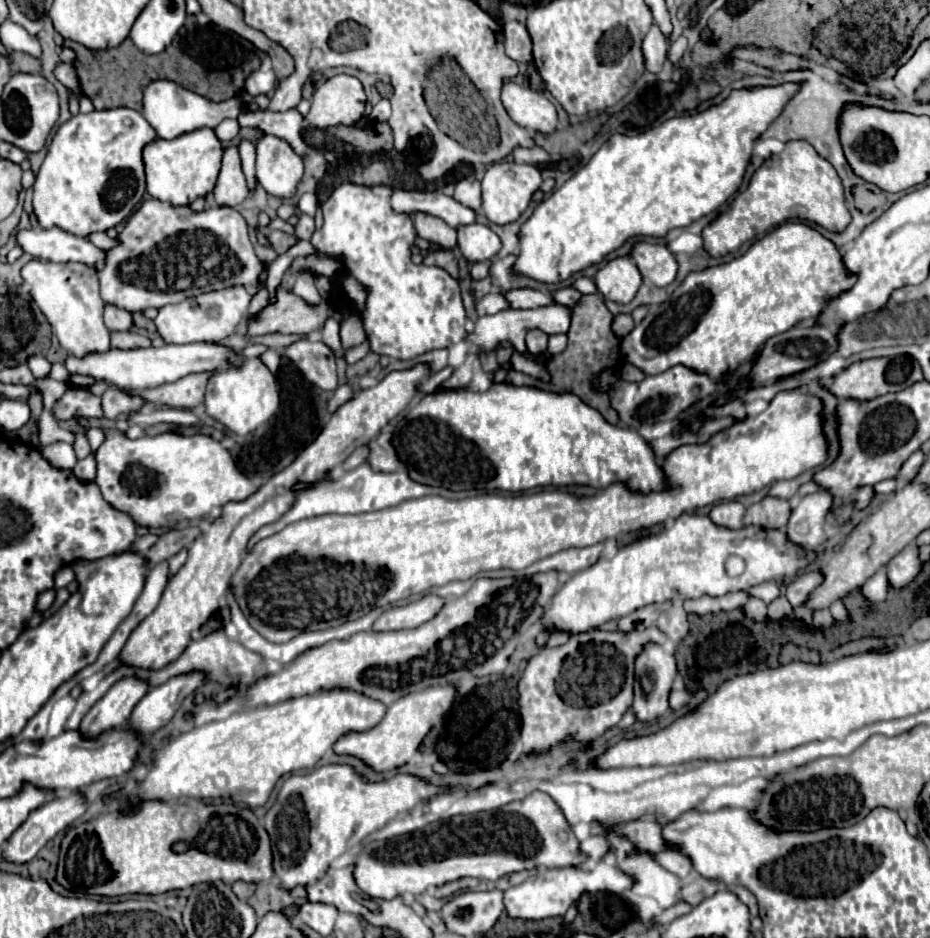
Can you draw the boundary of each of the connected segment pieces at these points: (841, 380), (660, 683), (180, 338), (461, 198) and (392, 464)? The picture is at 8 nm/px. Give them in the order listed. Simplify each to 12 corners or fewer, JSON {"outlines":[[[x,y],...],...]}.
{"outlines":[[[890,358],[854,362],[828,390],[860,402],[888,394]],[[658,644],[636,660],[636,720],[668,710],[676,660]],[[242,286],[162,306],[170,344],[238,332],[252,296]],[[464,178],[456,184],[456,202],[480,210],[480,182]],[[384,430],[370,442],[370,466],[398,472],[400,458],[392,432]]]}

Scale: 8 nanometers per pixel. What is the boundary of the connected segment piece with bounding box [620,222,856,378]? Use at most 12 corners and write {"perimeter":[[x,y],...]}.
{"perimeter":[[786,222],[690,272],[622,338],[644,374],[720,378],[850,290]]}

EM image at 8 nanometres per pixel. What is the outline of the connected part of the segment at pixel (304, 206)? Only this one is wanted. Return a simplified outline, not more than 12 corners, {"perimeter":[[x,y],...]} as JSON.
{"perimeter":[[302,194],[300,212],[314,218],[318,208],[316,194]]}

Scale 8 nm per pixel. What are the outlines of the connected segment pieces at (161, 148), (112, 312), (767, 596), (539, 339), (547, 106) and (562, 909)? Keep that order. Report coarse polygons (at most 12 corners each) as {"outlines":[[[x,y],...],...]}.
{"outlines":[[[200,128],[144,148],[148,194],[188,206],[212,192],[222,144]],[[116,306],[104,308],[104,324],[110,332],[132,328],[132,314]],[[762,582],[744,590],[748,596],[756,596],[770,604],[780,596],[776,582]],[[542,330],[526,334],[526,346],[532,354],[548,348],[548,334]],[[506,82],[502,104],[526,130],[556,130],[556,106],[540,92]],[[540,870],[504,892],[512,918],[564,916],[584,892],[622,894],[634,878],[592,870]]]}

